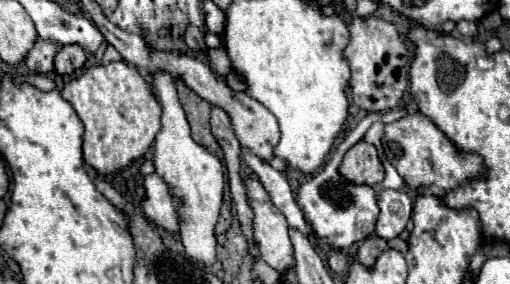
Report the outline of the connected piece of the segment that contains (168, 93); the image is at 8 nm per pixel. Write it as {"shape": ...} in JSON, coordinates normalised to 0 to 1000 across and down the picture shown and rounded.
{"shape":[[[312,254],[300,268],[300,310],[312,366],[320,373],[316,465],[308,472],[300,514],[304,606],[335,655],[339,683],[359,704],[359,732],[351,739],[351,754],[355,754],[355,852],[363,873],[363,901],[371,901],[378,923],[394,937],[414,937],[425,915],[422,789],[429,768],[429,739],[437,718],[437,669],[441,669],[437,585],[422,542],[406,535],[394,507],[386,507],[375,486],[371,437],[347,352],[339,275],[324,254]]]}

